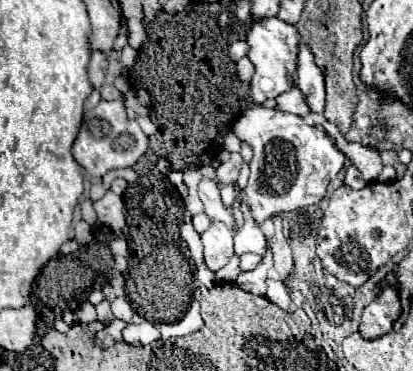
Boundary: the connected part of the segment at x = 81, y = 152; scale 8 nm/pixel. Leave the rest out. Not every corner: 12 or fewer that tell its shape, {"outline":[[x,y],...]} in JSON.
{"outline":[[122,100],[84,112],[72,154],[90,176],[130,168],[148,138]]}

